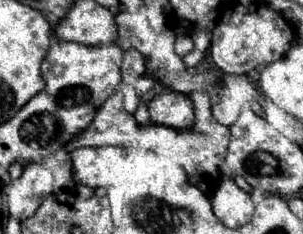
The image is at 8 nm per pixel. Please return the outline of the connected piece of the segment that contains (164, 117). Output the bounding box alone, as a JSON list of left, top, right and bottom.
[148,92,194,128]

